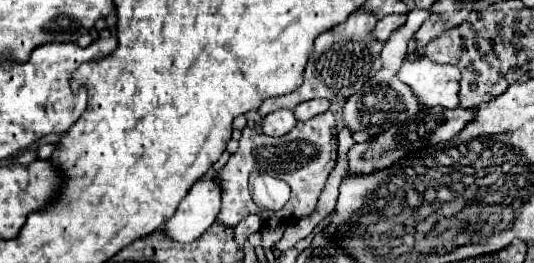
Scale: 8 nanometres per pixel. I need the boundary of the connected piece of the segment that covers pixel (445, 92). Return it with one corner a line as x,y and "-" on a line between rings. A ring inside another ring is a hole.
405,60
399,70
399,80
417,92
423,106
459,106
461,72
453,64
437,64
431,60
417,60
409,64
409,60

